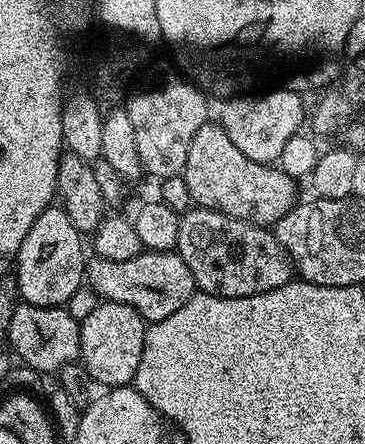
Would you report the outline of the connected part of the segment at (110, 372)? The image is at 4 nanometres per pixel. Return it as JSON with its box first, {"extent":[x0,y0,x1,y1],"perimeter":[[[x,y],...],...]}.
{"extent":[79,300,146,387],"perimeter":[[[100,300],[97,306],[80,323],[79,361],[101,387],[127,386],[135,383],[138,364],[144,351],[146,323],[130,304]]]}

